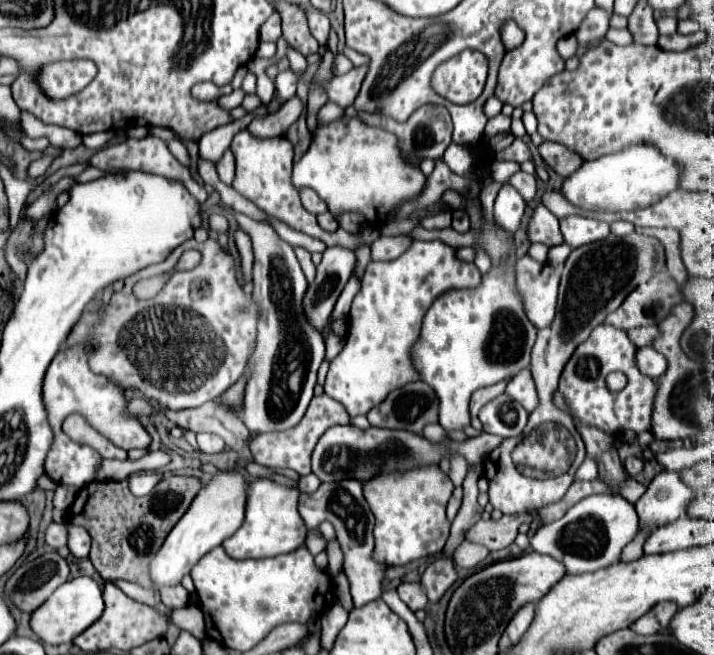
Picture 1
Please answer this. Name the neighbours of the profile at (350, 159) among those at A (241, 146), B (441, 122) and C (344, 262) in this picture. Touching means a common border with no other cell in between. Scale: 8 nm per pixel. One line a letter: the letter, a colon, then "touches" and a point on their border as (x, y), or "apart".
A: touches (290, 178)
B: touches (395, 139)
C: apart

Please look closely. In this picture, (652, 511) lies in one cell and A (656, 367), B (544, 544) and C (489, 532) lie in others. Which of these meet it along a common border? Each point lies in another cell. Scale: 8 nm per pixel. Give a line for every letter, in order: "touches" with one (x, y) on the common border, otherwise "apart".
A: apart
B: touches (635, 516)
C: apart

